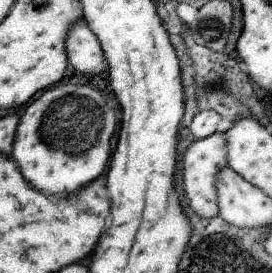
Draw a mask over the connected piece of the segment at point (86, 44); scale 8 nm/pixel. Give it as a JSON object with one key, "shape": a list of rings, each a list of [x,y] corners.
{"shape":[[[78,22],[68,32],[68,56],[70,66],[86,76],[96,76],[106,70],[96,34],[86,26],[86,22]]]}

